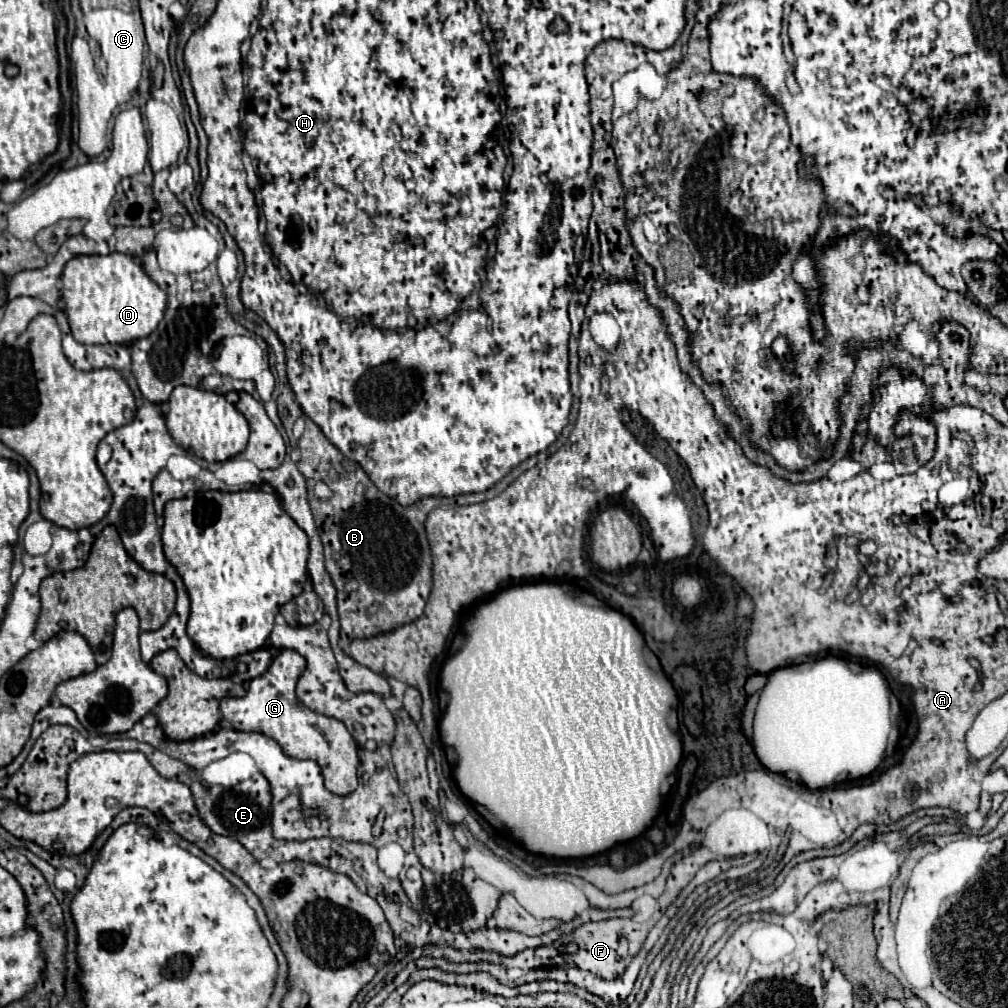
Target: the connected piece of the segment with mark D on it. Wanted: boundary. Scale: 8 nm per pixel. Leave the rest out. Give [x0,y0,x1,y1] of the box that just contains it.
[62,253,166,344]

